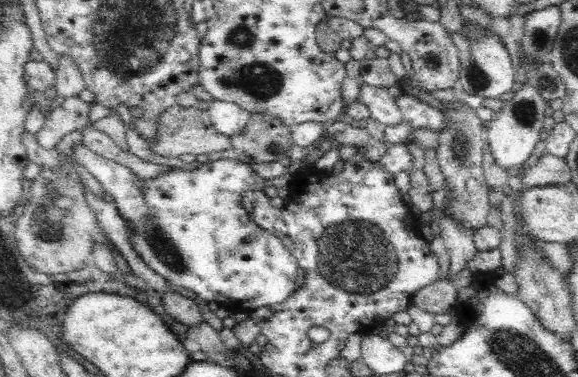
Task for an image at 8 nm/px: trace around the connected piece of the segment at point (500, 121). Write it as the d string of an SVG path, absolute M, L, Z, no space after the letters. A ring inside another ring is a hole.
M525 82L509 102L504 102L501 109L495 111L488 122L486 142L495 161L505 169L523 164L541 140L541 130L545 126L545 110L548 101L538 92L537 87Z

